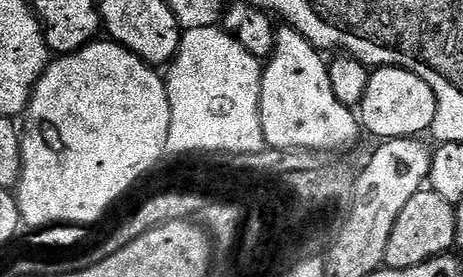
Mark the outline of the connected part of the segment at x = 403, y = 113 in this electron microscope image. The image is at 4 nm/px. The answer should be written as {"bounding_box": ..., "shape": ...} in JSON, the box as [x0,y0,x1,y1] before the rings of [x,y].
{"bounding_box":[358,66,436,140],"shape":[[[382,66],[373,69],[368,76],[366,96],[360,101],[358,118],[363,129],[368,130],[376,140],[389,138],[414,138],[423,135],[423,130],[431,131],[436,121],[436,97],[414,72],[403,70],[401,66]]]}

